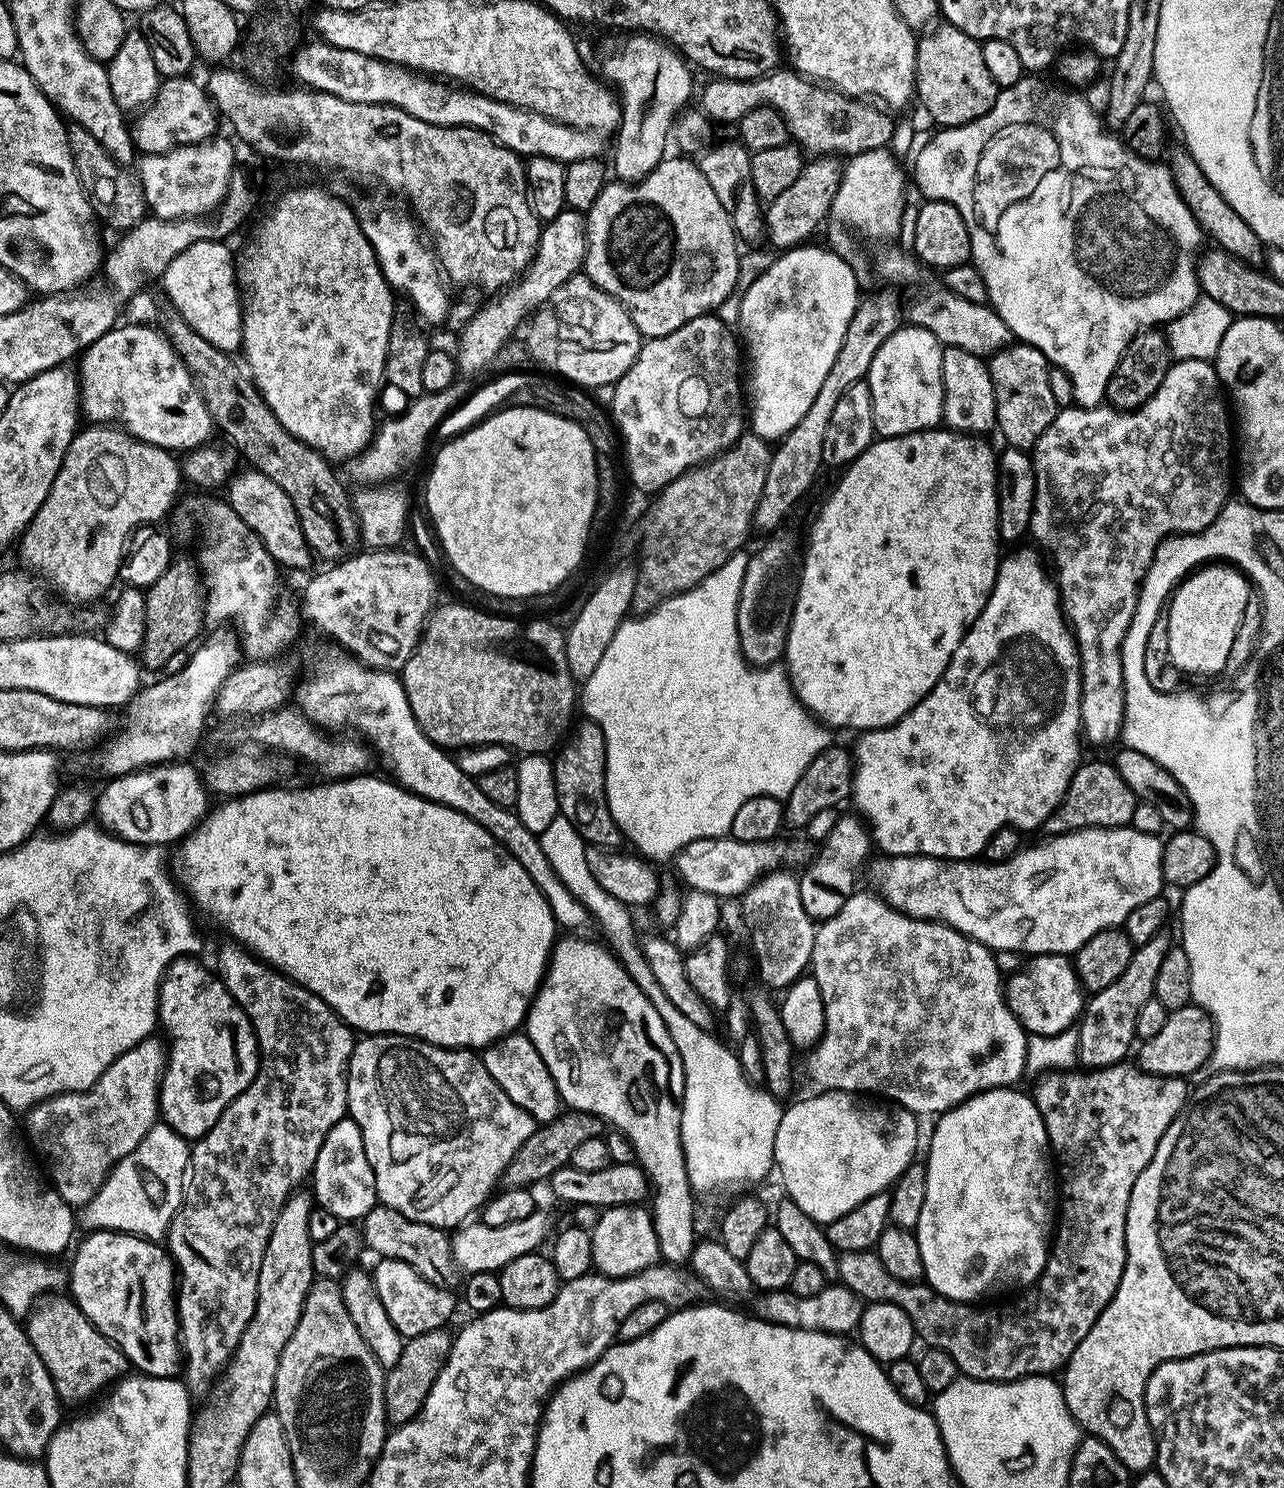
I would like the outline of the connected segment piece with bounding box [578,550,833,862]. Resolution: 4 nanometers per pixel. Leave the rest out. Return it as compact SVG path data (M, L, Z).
M741 550L731 556L714 574L702 578L698 586L690 590L680 592L664 600L656 608L643 614L633 615L618 626L613 641L606 648L602 660L594 669L588 680L583 681L582 691L578 700L582 705L583 715L597 723L605 734L606 742L606 798L613 815L614 822L620 828L622 834L639 855L649 861L671 861L676 853L687 846L690 842L698 842L715 836L727 836L731 833L734 814L742 807L742 802L759 796L778 796L786 798L798 778L806 771L806 766L822 754L833 743L833 733L825 725L821 724L796 696L792 684L788 681L788 673L783 667L754 668L745 660L740 643L738 642L738 598L742 594L742 578L746 578L746 566L748 565L749 553Z

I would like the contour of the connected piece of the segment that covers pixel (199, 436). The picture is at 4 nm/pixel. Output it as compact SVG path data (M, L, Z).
M124 324L111 328L106 334L102 334L102 338L98 338L98 342L94 342L89 348L85 348L79 357L78 379L80 381L80 410L85 421L91 422L96 426L119 426L124 429L130 436L136 437L138 440L144 440L148 444L153 444L159 448L167 448L176 454L184 454L194 448L199 448L213 439L214 425L210 410L206 410L206 402L200 396L200 392L196 389L196 384L192 380L192 375L187 366L182 362L182 358L178 358L178 354L174 350L171 342L165 338L164 333L159 327L152 326L147 328L144 324Z

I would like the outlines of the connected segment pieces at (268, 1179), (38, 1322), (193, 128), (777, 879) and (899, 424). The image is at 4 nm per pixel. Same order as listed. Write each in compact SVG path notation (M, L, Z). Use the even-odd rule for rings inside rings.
M227 942L216 952L216 964L214 971L226 986L226 990L238 1002L238 1006L246 1014L246 1018L252 1023L252 1029L256 1035L256 1046L260 1054L260 1067L256 1069L256 1076L226 1106L226 1110L214 1122L212 1129L191 1145L188 1153L188 1165L184 1171L184 1192L181 1198L180 1208L173 1216L166 1235L166 1251L172 1257L178 1273L178 1287L174 1297L176 1305L176 1320L180 1324L180 1351L182 1353L182 1379L188 1386L189 1393L199 1398L212 1384L212 1379L219 1377L228 1367L228 1361L236 1353L238 1342L254 1315L254 1306L258 1298L258 1270L262 1270L262 1254L266 1254L266 1242L270 1242L270 1230L274 1230L274 1222L282 1210L282 1206L293 1192L301 1187L300 1184L309 1179L312 1168L316 1165L318 1150L322 1150L322 1142L326 1142L326 1134L340 1120L348 1116L348 1063L352 1057L352 1045L354 1043L354 1032L349 1025L345 1024L339 1016L333 1012L332 1007L322 1002L310 990L306 990L301 984L295 984L290 977L264 963L259 956L252 955L243 944Z
M67 1295L41 1296L26 1317L26 1331L34 1350L38 1350L38 1358L42 1358L46 1370L50 1370L56 1395L65 1405L90 1399L99 1388L115 1385L129 1371L124 1353L88 1321L76 1301Z
M169 76L161 83L156 96L135 117L130 131L137 153L162 154L184 144L201 144L217 135L217 113L203 83L195 84L188 76ZM136 120L136 124L135 124Z
M776 869L768 873L758 883L748 888L740 900L740 903L742 903L742 916L750 932L752 948L758 962L758 974L766 984L764 986L770 990L773 990L772 988L777 988L777 990L786 989L794 981L805 975L811 965L814 938L816 937L817 927L815 921L812 921L809 915L806 914L806 910L803 909L799 879L788 872L791 871Z
M916 324L901 326L878 346L874 362L870 362L867 382L870 402L874 402L876 436L905 436L911 432L935 429L944 419L944 391L942 390L942 354L945 345L930 330Z

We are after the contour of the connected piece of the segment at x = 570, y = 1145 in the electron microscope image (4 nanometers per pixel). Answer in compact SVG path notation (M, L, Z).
M575 1110L561 1111L556 1119L548 1124L537 1126L534 1134L530 1134L530 1138L526 1138L526 1142L522 1142L522 1146L518 1146L518 1154L514 1154L514 1158L510 1158L504 1171L503 1187L531 1189L532 1184L538 1183L539 1180L547 1181L558 1169L568 1164L570 1154L574 1154L574 1149L583 1140L604 1136L605 1132L606 1125L599 1116Z

